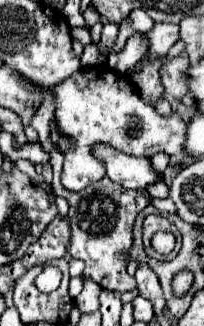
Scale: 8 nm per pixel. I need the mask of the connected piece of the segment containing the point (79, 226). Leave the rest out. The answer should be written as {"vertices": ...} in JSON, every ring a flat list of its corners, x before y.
{"vertices":[[47,94,43,106,33,116,30,126,36,130,41,145,46,146,44,150,51,156,49,158,49,164,53,168,53,182,51,182,51,186,53,186,55,196,61,196,61,198,65,198,69,202,71,238,69,238,69,244,67,244,67,254,71,254,73,258,81,258,85,262,83,276,91,278,101,288,105,288,105,290,119,290,119,292,133,290,135,288,135,278,127,274,127,262,121,260,119,254,123,250,131,248,131,230,133,230,135,216,145,206,149,206,149,198,139,194,139,192,129,192,129,190,121,188,119,184,115,184,107,176,101,178,99,182,95,182,93,186,87,186,81,192,65,190,61,186,61,182,59,182,59,176,61,176,61,152,54,147,50,140,50,122,53,120,53,112,55,112,55,100,53,100,51,94]]}

